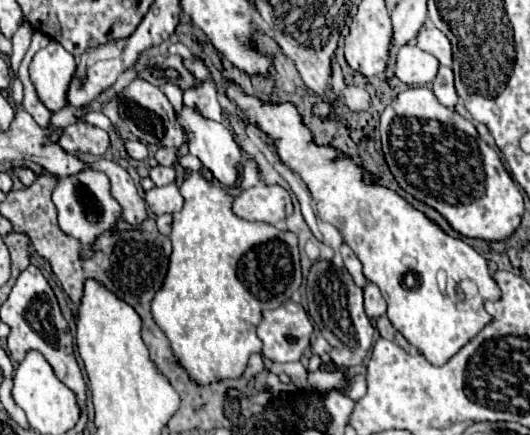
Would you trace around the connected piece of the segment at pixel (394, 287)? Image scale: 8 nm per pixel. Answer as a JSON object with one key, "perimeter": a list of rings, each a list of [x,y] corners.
{"perimeter":[[[226,80],[226,92],[228,92],[228,98],[240,110],[242,120],[258,126],[268,138],[272,138],[274,142],[272,148],[278,154],[280,162],[286,164],[304,180],[316,208],[316,216],[322,222],[328,222],[342,232],[344,244],[348,244],[354,250],[354,254],[364,266],[362,270],[364,278],[380,288],[388,304],[388,318],[394,324],[394,328],[400,330],[404,338],[428,358],[428,362],[432,362],[434,366],[446,364],[464,344],[468,344],[486,326],[484,302],[500,300],[502,296],[496,280],[490,274],[486,258],[464,240],[446,234],[424,212],[410,206],[406,198],[382,186],[380,176],[358,166],[350,154],[344,154],[342,150],[336,150],[332,146],[318,146],[314,142],[314,132],[302,122],[302,114],[296,104],[292,102],[274,104],[274,102],[260,100],[256,96],[246,94],[234,80]]]}

